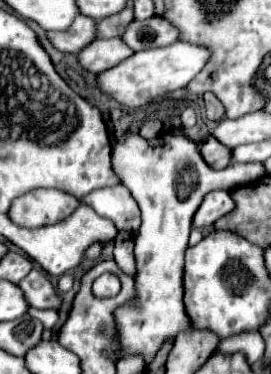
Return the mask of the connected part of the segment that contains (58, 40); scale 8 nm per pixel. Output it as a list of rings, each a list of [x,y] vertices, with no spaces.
[[[77,16],[73,24],[63,32],[47,32],[49,42],[65,54],[77,54],[87,42],[95,40],[95,20],[87,16]]]

